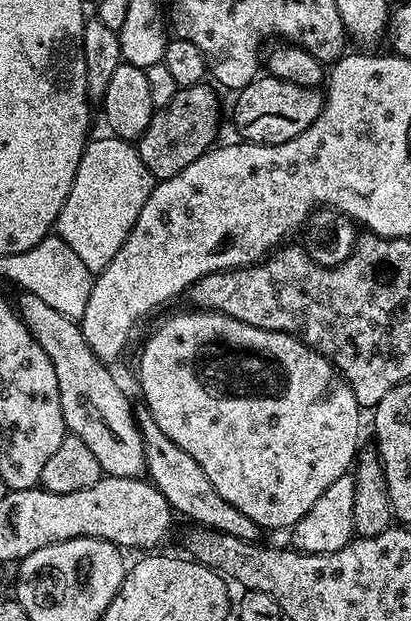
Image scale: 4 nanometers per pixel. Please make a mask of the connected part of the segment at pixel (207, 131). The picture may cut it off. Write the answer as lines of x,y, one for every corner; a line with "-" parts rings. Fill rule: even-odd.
200,83
193,87
178,89
163,109
156,109
151,122
142,137
138,138
137,148
145,167
152,178
160,182
177,176
193,159
212,148
215,127
219,121
219,97
207,86

